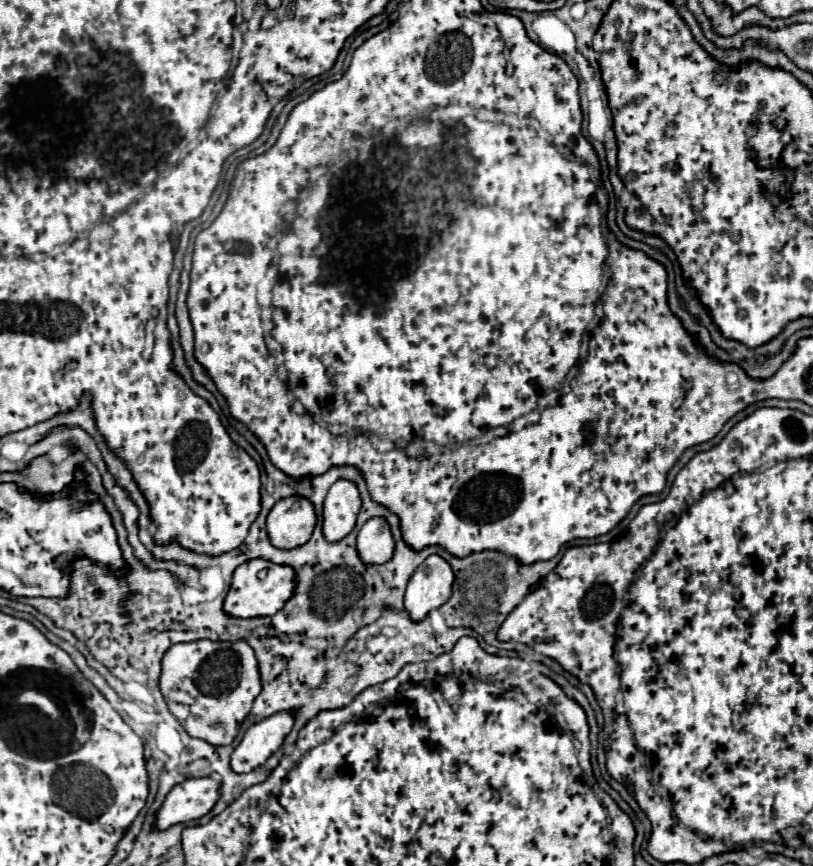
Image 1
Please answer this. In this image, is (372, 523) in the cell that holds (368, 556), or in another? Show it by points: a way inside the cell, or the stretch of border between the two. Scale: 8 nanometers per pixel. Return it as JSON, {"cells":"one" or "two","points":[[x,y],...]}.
{"cells":"one","points":[[373,540]]}

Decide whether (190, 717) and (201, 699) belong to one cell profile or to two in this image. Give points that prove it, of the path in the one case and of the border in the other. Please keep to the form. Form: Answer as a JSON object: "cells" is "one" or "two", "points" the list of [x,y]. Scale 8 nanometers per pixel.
{"cells":"one","points":[[194,725],[215,709]]}

